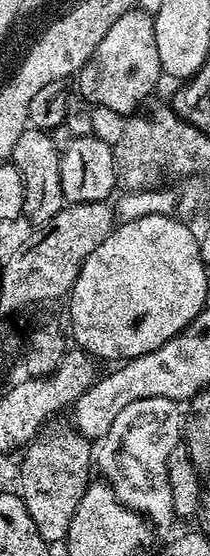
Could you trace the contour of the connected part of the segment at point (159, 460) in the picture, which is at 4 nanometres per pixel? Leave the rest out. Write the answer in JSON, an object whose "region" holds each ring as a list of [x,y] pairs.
{"region":[[[161,397],[138,399],[138,403],[130,403],[130,407],[115,417],[110,431],[94,445],[94,465],[99,476],[112,488],[118,500],[156,527],[177,520],[166,463],[170,451],[181,444],[181,420],[182,409],[177,402]]]}

